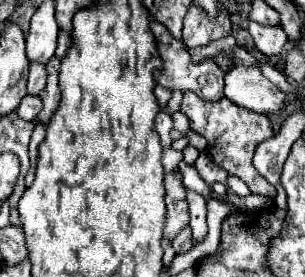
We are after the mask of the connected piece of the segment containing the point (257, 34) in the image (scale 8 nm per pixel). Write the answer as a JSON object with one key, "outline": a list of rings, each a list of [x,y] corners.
{"outline":[[[249,23],[249,33],[255,41],[255,47],[271,57],[271,55],[279,55],[283,51],[283,45],[287,43],[287,35],[281,27],[269,27],[269,25],[255,25]]]}

